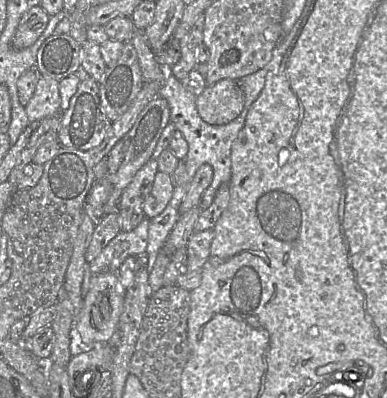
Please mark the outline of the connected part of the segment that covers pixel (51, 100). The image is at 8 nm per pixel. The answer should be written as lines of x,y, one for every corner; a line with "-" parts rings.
41,75
31,100
25,106
29,123
39,123
60,113
60,104
59,81

